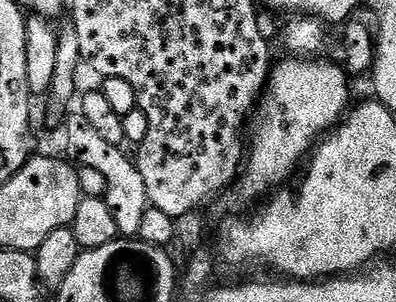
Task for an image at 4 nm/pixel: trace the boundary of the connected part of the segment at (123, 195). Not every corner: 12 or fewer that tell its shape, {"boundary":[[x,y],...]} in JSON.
{"boundary":[[88,122],[70,131],[77,163],[102,172],[125,239],[150,205],[135,161]]}

